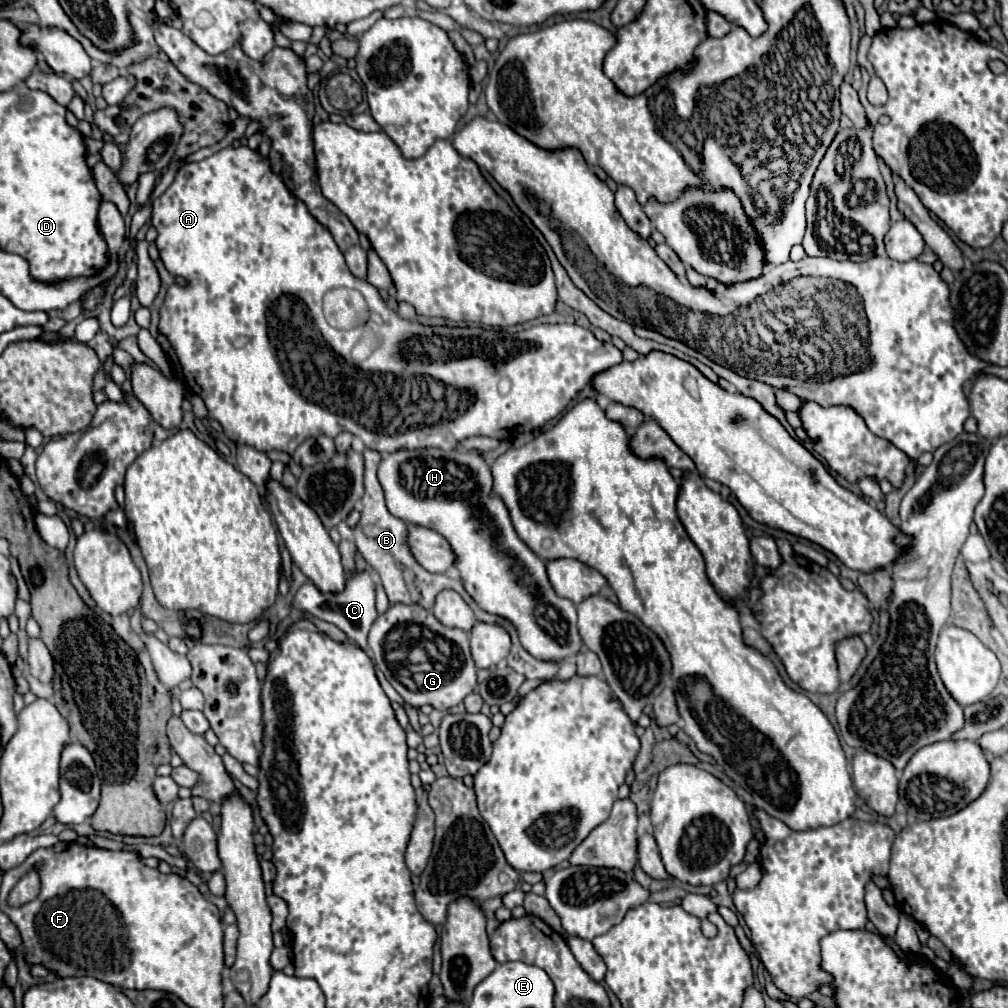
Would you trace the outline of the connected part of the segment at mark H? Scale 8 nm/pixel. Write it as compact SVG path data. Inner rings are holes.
M439 448L397 450L383 456L377 468L377 478L383 486L387 508L391 508L393 516L399 516L401 520L417 526L431 528L445 536L457 556L455 568L463 578L467 594L477 602L481 610L509 620L517 628L521 646L533 658L545 662L565 662L575 658L583 650L583 640L577 632L575 604L555 594L547 578L545 562L535 552L531 552L531 548L527 548L527 544L517 536L503 500L491 496L491 472L487 462L477 452L445 452Z

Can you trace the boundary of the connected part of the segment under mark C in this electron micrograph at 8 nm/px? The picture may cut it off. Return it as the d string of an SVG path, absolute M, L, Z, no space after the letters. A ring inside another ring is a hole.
M355 570L353 578L347 578L345 590L339 592L339 594L323 594L311 582L307 582L297 590L291 606L295 610L299 610L299 612L305 610L305 612L313 614L319 620L335 624L337 628L341 628L351 638L353 644L357 644L364 651L369 648L367 646L367 632L369 632L371 624L377 618L377 610L375 610L375 584L373 584L373 578L371 578L371 574L367 570L365 572Z

